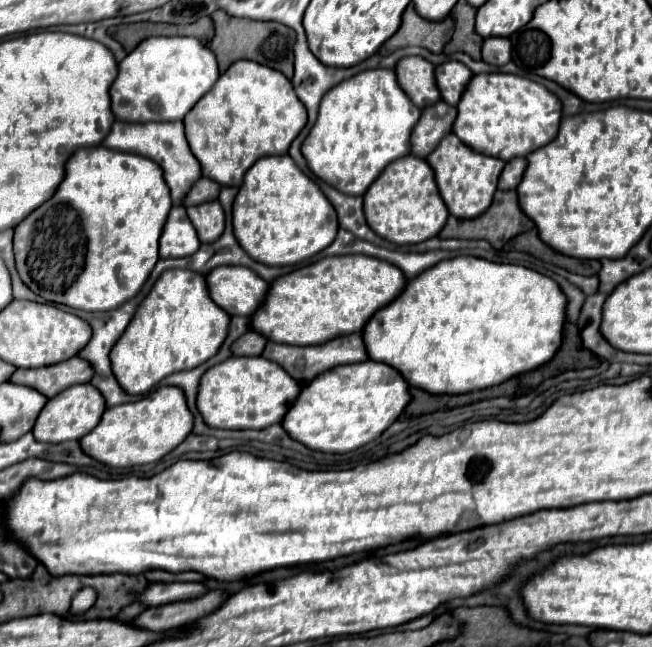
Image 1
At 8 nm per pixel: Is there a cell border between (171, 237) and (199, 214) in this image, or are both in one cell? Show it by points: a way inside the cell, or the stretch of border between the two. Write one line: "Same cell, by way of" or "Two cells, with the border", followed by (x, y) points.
Two cells, with the border (186, 208), (188, 219), (190, 219), (192, 225), (194, 225), (194, 229), (196, 229), (198, 239), (201, 241), (201, 243)

